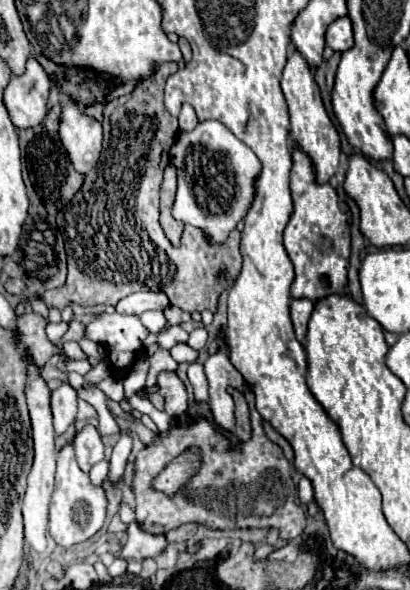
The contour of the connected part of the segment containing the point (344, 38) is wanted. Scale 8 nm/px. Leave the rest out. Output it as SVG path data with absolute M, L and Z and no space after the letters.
M342 16L328 26L326 44L338 52L346 52L354 46L354 32L352 32L352 22L348 16Z

